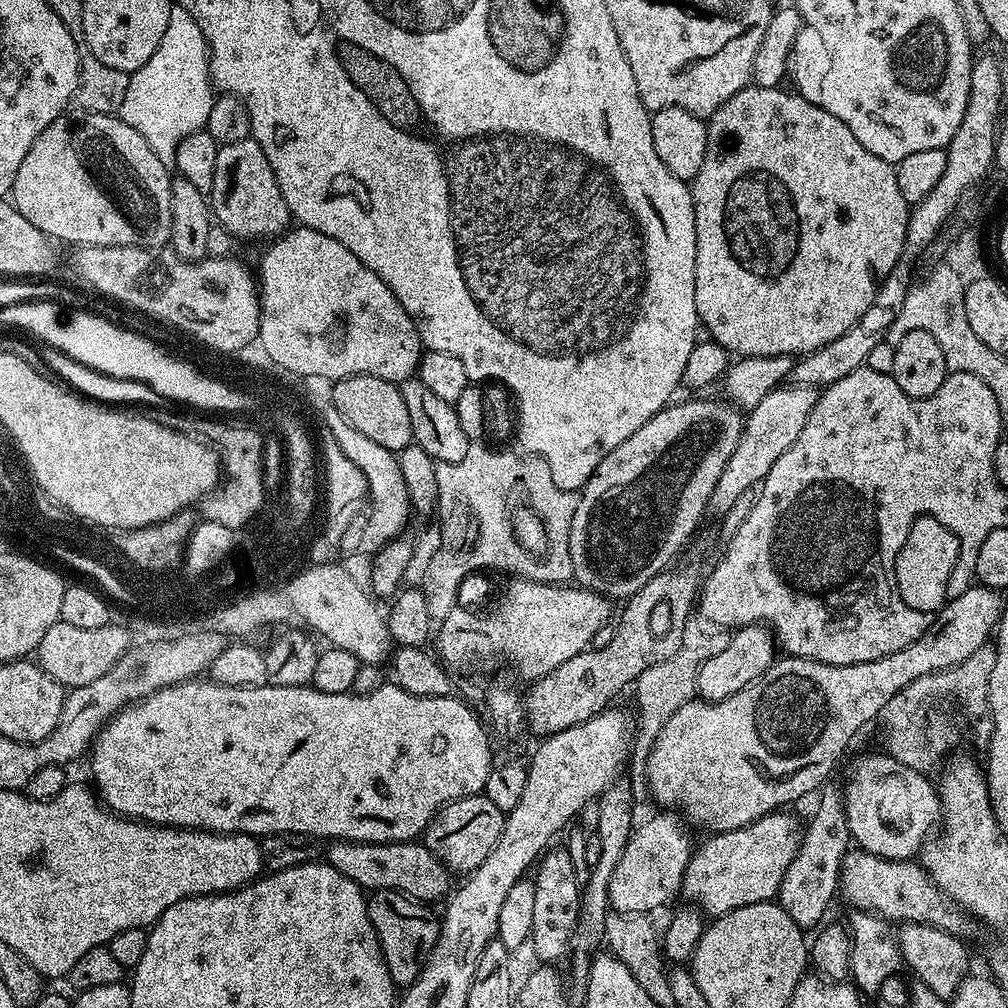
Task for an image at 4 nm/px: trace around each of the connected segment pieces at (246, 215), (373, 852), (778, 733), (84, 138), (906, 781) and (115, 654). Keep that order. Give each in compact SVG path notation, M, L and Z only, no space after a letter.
M249 138L220 145L218 158L214 161L210 212L219 227L221 224L230 235L241 236L244 240L267 241L281 235L289 227L286 198L282 198L274 170L270 162L266 162L266 154L257 140Z
M333 840L327 845L326 860L334 866L334 870L338 870L338 874L346 874L346 878L365 890L394 890L421 902L433 902L439 896L447 897L450 892L448 869L422 842L371 844L357 840Z
M983 586L967 588L960 596L952 596L944 604L943 608L935 613L931 626L910 646L906 646L894 654L886 654L874 662L858 662L857 664L837 666L836 664L823 664L817 660L807 660L801 656L788 656L787 658L777 659L765 676L759 676L754 683L742 690L738 690L738 694L734 694L730 698L715 702L699 698L689 700L688 703L682 705L681 708L670 716L670 722L666 722L666 726L662 726L654 746L646 753L646 760L648 760L648 788L652 791L653 798L660 803L660 806L668 810L681 810L680 808L684 808L682 816L689 825L697 824L700 828L709 828L707 831L715 834L738 830L742 826L750 826L758 818L769 816L770 813L788 806L784 804L792 804L795 800L802 799L807 792L814 791L813 793L815 793L829 779L827 776L835 770L836 763L843 758L844 751L852 744L852 739L872 719L875 721L879 717L880 711L886 702L894 700L896 695L903 693L904 689L910 686L915 679L928 678L933 674L945 673L959 667L962 662L966 661L966 658L993 639L996 626L1000 623L1002 611L1000 596L1001 593L999 591Z
M85 111L79 115L65 114L38 134L34 146L30 146L30 154L18 166L10 193L12 207L45 236L65 240L71 246L165 247L170 238L169 165L161 162L158 154L146 146L146 138L134 126L126 126L119 115Z
M887 754L868 756L865 760L858 761L848 776L848 786L843 793L846 822L855 847L887 860L912 860L929 839L928 831L935 824L937 827L942 820L937 789L933 781L931 784L928 780L930 779L925 773L915 772Z
M61 619L54 626L50 626L50 630L46 630L46 638L42 638L34 653L35 663L65 689L87 686L88 683L102 678L106 670L113 668L124 657L125 651L121 647L123 635L115 624L109 622L103 629L82 628L70 626L70 622Z

